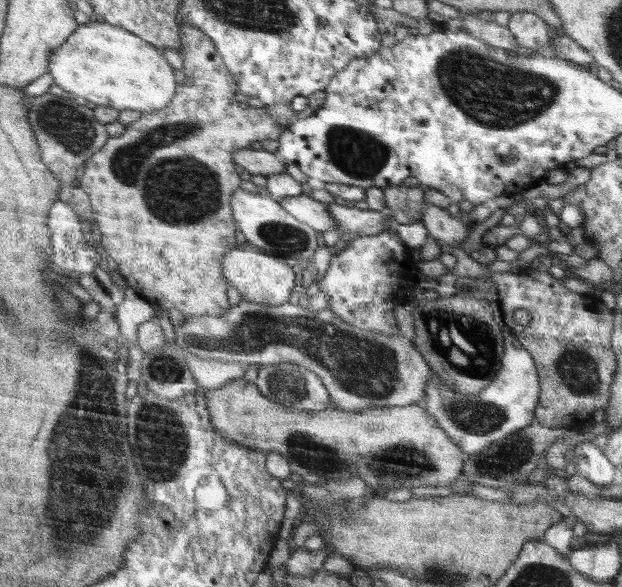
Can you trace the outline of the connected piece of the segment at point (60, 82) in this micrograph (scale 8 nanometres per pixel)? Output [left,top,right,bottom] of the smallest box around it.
[48,19,176,113]

